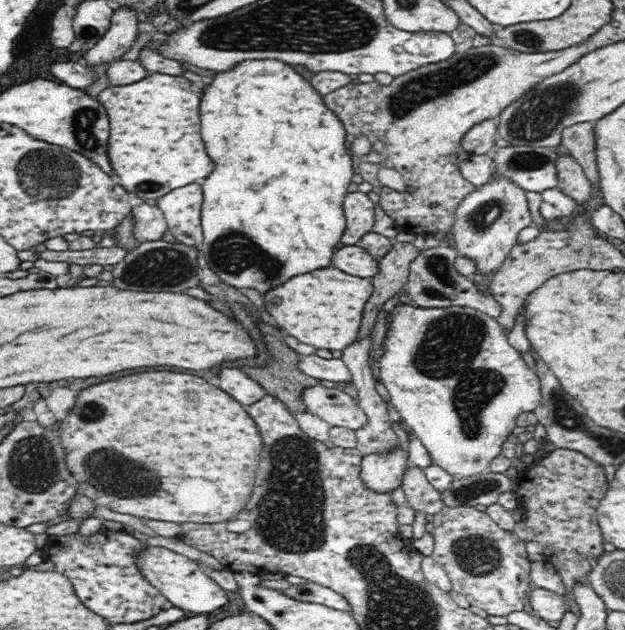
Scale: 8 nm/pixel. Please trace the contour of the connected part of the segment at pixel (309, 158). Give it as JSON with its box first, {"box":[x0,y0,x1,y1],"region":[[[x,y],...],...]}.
{"box":[196,60,354,294],"region":[[[274,60],[242,62],[230,72],[216,74],[214,82],[204,90],[204,98],[202,98],[202,106],[200,106],[202,138],[204,138],[210,158],[216,162],[216,170],[206,180],[202,180],[200,226],[203,240],[196,246],[196,249],[202,254],[202,258],[206,258],[207,266],[220,276],[222,283],[234,288],[254,288],[260,294],[266,294],[268,290],[284,284],[292,276],[330,266],[335,253],[334,247],[340,242],[346,228],[343,202],[347,195],[346,188],[352,182],[354,168],[349,150],[346,149],[344,125],[334,115],[334,112],[326,108],[322,98],[310,86],[310,82],[306,82],[300,74],[296,74],[296,70],[292,66],[286,66],[286,64],[274,62]]]}

